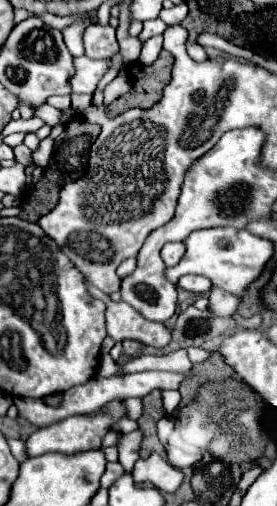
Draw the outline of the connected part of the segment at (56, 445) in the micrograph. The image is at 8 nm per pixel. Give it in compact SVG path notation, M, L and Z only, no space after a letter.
M112 400L110 404L106 404L102 410L96 410L92 414L78 414L78 416L70 416L64 418L60 422L54 422L50 426L38 428L28 440L26 440L26 452L28 456L40 456L46 452L62 452L62 454L74 454L74 452L84 452L90 448L100 448L102 446L102 438L114 430L114 426L118 424L120 418L126 416L126 408L124 408L124 400Z

